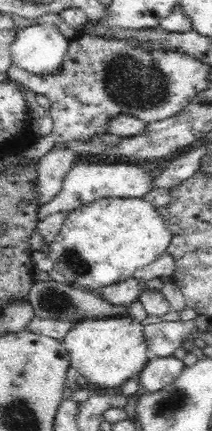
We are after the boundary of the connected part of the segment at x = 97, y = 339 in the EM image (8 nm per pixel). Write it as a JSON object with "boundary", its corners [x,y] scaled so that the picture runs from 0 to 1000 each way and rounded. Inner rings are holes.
{"boundary":[[[604,731],[406,738],[349,752],[292,791],[330,819],[335,849],[410,877],[425,898],[557,910],[594,882],[632,877],[651,884],[656,863],[708,833],[679,759],[660,745],[632,745]]]}

